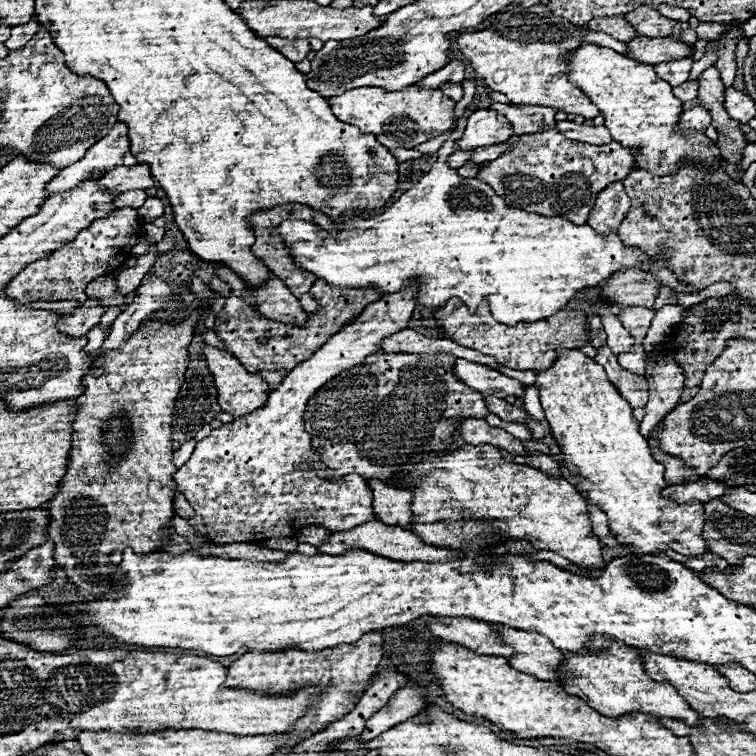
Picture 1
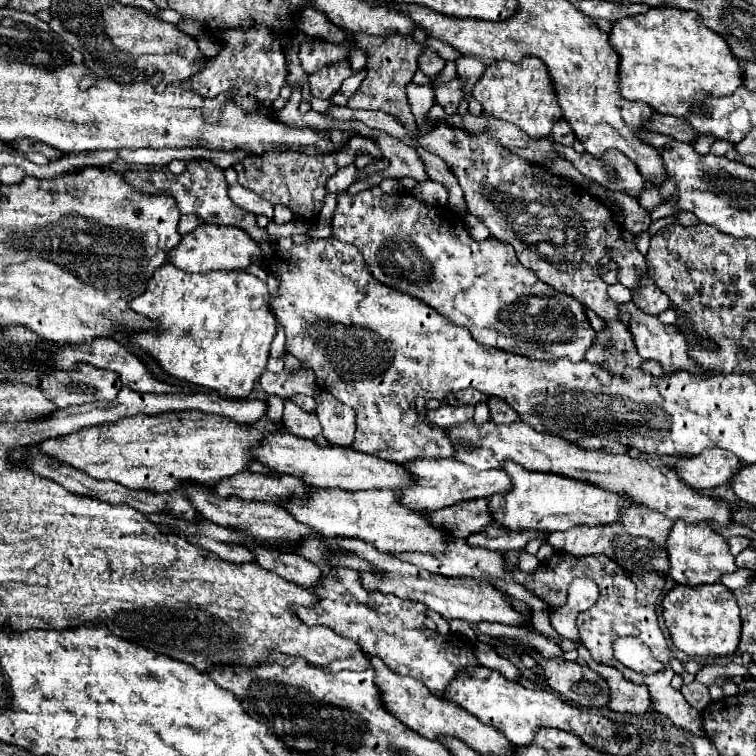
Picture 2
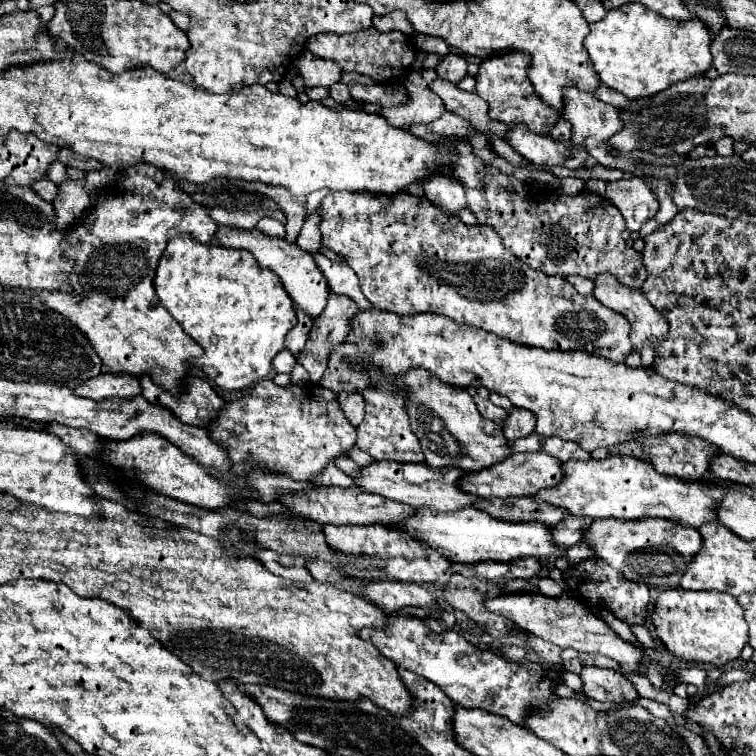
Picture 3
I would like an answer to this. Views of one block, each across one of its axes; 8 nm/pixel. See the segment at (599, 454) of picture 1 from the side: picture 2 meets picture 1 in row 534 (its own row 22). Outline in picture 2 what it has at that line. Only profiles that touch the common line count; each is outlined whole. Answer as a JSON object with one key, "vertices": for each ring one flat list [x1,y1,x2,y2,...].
{"vertices":[[650,8,646,14,616,20,610,32,610,42,620,54,620,86,622,96,628,100,644,102,660,114,684,118,694,106,704,106,710,96,732,96,744,84,744,70,730,52,726,40,702,24,698,12,680,8]]}

